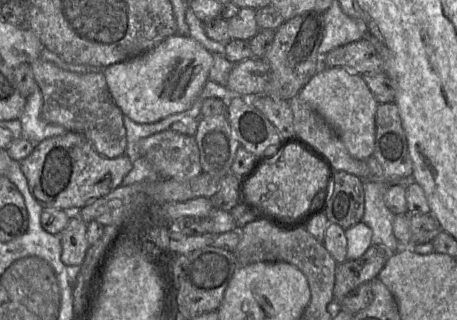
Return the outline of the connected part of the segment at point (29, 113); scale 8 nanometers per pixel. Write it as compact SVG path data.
M37 87L27 99L24 111L19 117L22 126L22 138L34 144L58 135L67 133L67 129L61 125L48 123L41 117L43 95Z

